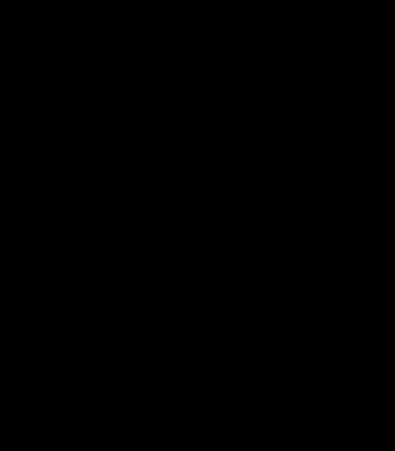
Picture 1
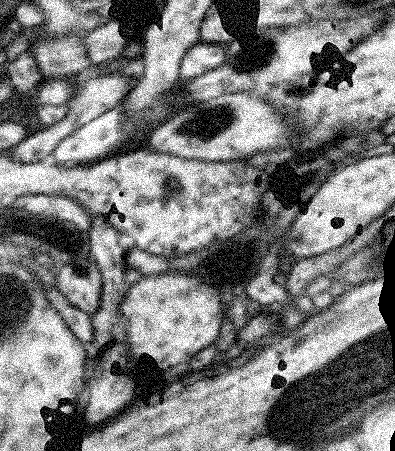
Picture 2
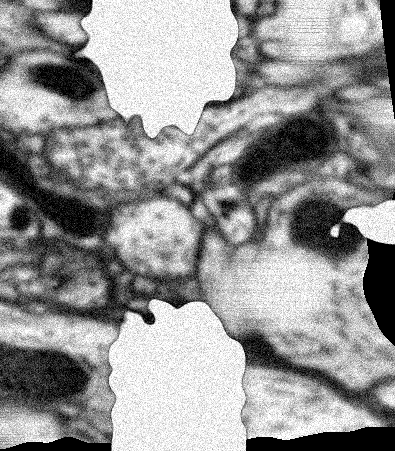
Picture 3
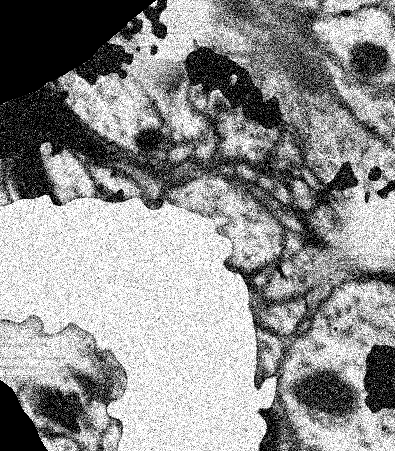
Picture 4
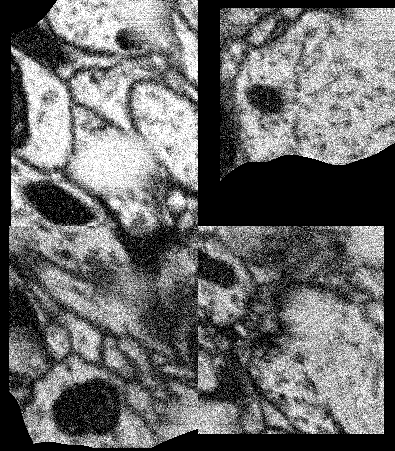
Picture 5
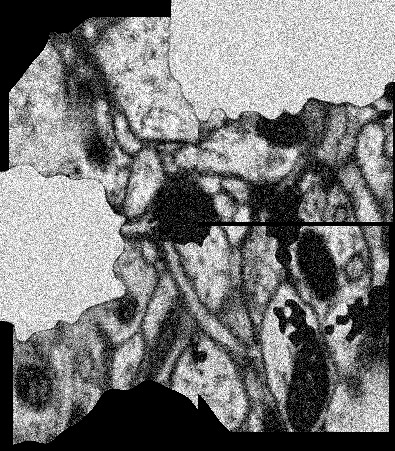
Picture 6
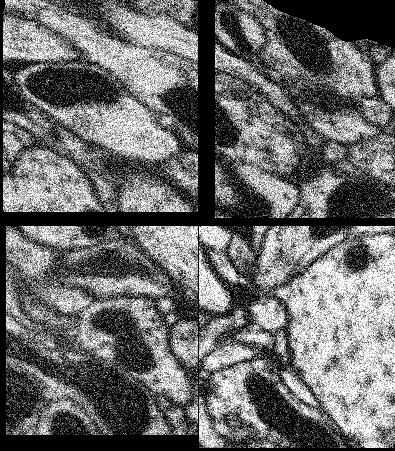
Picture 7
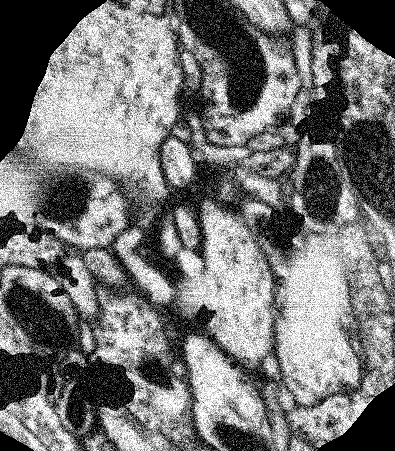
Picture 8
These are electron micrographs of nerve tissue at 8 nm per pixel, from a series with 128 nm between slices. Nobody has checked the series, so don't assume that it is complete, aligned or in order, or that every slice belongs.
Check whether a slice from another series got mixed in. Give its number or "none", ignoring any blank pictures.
none

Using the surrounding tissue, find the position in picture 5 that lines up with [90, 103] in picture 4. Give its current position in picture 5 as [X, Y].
[76, 15]

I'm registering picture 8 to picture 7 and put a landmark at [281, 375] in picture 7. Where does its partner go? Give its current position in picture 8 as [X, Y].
[208, 93]

